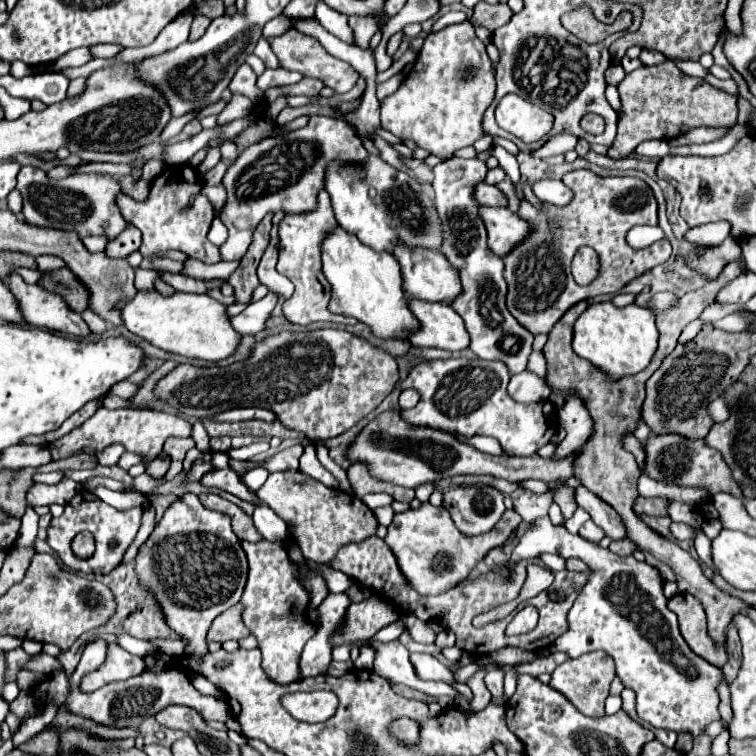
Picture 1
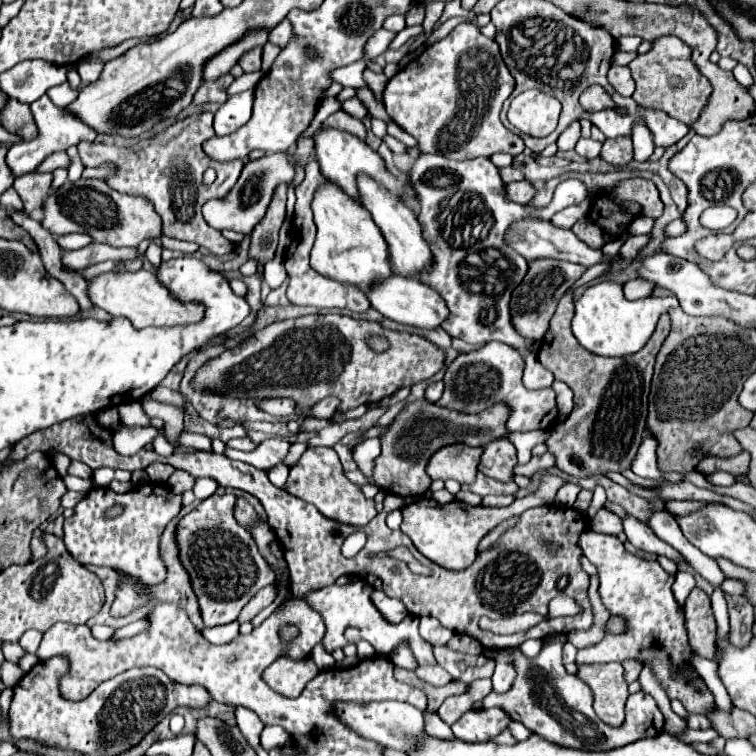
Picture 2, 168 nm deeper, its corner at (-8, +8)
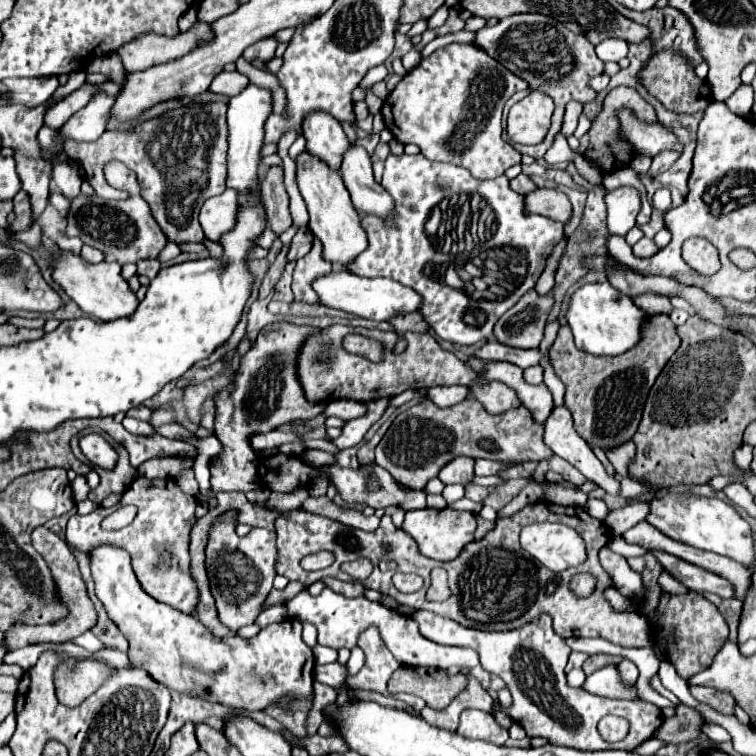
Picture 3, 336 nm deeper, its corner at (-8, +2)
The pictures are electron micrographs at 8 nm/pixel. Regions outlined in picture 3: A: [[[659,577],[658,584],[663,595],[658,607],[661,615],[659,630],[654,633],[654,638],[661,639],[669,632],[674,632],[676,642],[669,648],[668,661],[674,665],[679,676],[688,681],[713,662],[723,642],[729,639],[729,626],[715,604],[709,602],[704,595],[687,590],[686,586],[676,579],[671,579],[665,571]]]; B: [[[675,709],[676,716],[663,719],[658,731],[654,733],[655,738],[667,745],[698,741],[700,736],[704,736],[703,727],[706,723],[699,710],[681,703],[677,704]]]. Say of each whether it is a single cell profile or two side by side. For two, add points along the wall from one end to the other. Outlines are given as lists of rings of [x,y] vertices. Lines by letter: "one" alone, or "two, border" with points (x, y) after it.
A: two, border (688, 590), (686, 593), (678, 595), (663, 593)
B: one

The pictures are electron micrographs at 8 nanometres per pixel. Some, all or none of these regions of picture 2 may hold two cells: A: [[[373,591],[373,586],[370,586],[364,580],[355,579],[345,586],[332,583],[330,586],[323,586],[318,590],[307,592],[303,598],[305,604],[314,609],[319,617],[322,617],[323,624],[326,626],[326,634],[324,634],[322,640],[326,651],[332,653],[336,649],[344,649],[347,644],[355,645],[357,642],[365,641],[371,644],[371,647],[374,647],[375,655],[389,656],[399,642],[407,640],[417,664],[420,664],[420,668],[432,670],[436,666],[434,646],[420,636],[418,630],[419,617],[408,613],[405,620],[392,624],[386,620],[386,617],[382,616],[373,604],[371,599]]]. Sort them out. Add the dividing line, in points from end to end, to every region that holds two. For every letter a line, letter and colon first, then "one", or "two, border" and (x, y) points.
A: one

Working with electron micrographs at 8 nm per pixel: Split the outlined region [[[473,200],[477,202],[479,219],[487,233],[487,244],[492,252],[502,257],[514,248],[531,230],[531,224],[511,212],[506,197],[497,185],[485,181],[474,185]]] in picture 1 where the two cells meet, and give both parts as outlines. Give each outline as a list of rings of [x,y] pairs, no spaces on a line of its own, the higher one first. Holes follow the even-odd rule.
[[[485,181],[479,182],[479,184],[474,185],[471,195],[479,205],[507,207],[506,197],[497,188],[497,185],[486,184]]]
[[[478,205],[478,214],[484,223],[488,247],[500,257],[514,248],[531,230],[531,224],[508,207]]]

